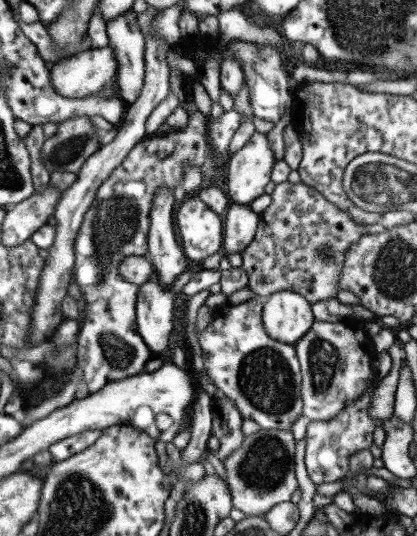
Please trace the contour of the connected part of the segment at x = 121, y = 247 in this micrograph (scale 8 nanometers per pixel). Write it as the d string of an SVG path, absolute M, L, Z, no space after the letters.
M196 111L182 129L167 135L156 132L144 134L98 186L74 239L71 274L79 289L81 312L75 338L76 366L82 371L89 393L104 388L108 382L141 374L144 364L152 358L150 350L136 332L134 318L138 285L121 280L118 264L128 256L146 255L153 194L159 188L173 191L181 182L185 162L191 162L200 171L204 184L210 183L220 175L224 161L214 156L207 139L206 117Z

